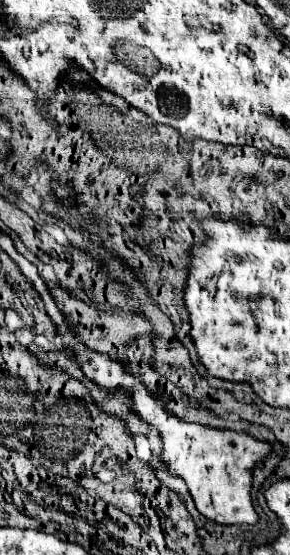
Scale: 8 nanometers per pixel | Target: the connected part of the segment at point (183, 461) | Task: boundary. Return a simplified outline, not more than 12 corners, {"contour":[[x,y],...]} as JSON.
{"contour":[[19,251],[63,347],[105,391],[131,391],[199,513],[253,525],[253,469],[273,443],[187,423],[119,359],[83,345]]}

